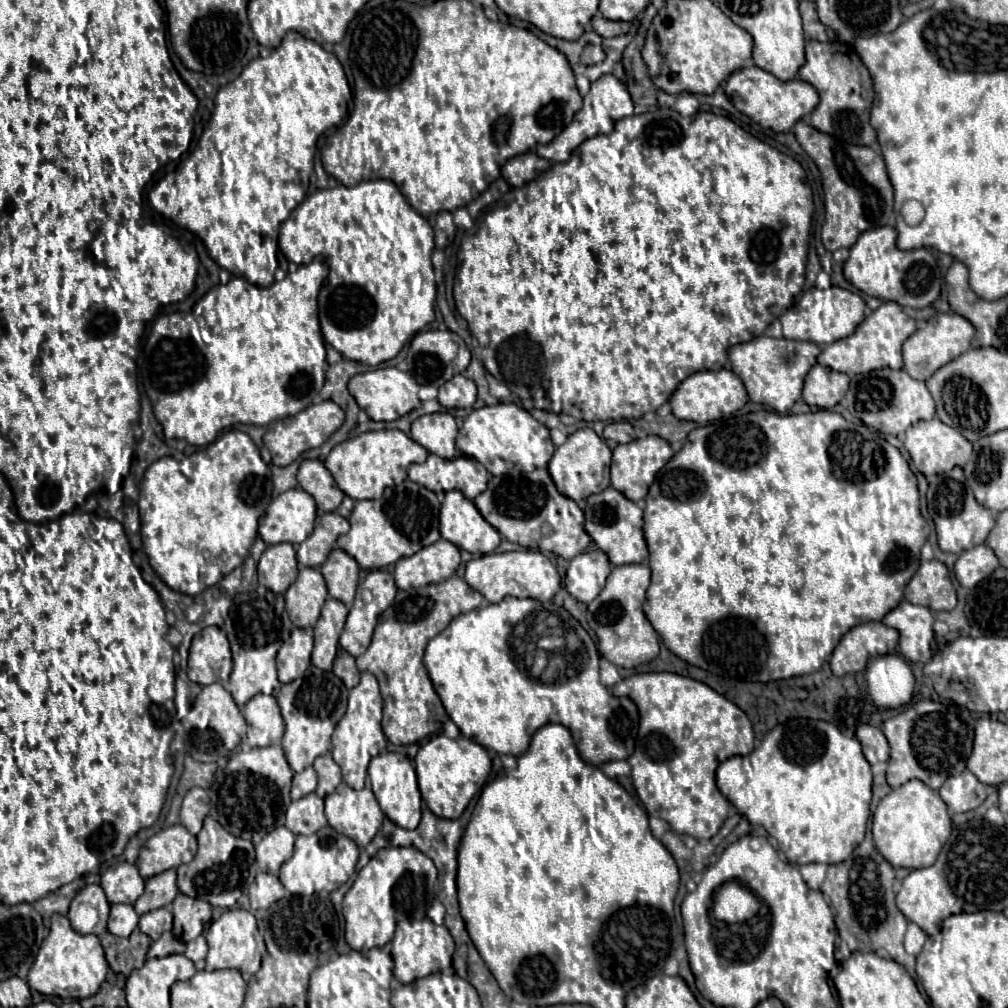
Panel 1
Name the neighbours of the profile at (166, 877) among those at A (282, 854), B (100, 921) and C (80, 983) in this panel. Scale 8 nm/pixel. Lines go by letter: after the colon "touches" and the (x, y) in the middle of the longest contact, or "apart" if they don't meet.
A: apart
B: apart
C: apart

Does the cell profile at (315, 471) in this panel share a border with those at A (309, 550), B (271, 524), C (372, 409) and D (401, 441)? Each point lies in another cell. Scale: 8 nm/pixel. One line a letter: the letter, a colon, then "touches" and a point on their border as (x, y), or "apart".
A: touches (326, 511)
B: touches (311, 497)
C: apart
D: touches (333, 478)

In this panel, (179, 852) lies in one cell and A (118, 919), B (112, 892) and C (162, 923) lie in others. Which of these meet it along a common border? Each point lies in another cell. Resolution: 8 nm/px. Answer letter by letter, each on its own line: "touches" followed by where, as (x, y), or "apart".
A: apart
B: touches (138, 871)
C: apart

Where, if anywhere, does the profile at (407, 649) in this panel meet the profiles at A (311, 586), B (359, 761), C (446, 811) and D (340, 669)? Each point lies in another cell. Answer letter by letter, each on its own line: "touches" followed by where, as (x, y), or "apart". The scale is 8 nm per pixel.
A: apart
B: touches (382, 701)
C: touches (431, 736)
D: touches (356, 665)

